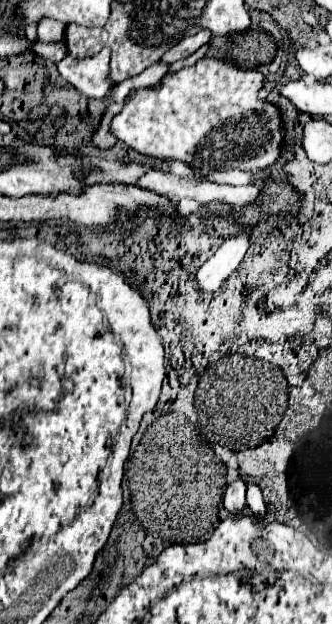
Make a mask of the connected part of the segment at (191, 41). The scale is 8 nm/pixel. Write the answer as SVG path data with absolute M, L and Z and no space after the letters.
M201 29L199 33L195 33L195 35L191 35L191 37L185 37L185 39L179 41L173 49L169 49L167 53L163 53L161 63L171 65L171 63L175 63L175 61L179 61L179 59L189 57L189 55L195 53L201 45L205 45L209 39L211 39L211 33L209 33L207 29Z

